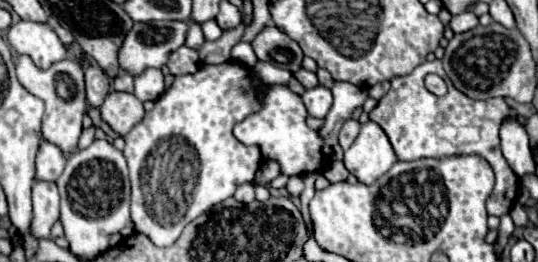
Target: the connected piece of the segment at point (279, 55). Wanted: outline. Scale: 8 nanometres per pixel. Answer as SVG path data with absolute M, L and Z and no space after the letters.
M272 24L266 26L252 40L252 48L254 48L258 60L264 60L276 68L282 68L288 72L298 72L302 68L304 54L300 50L300 46Z

